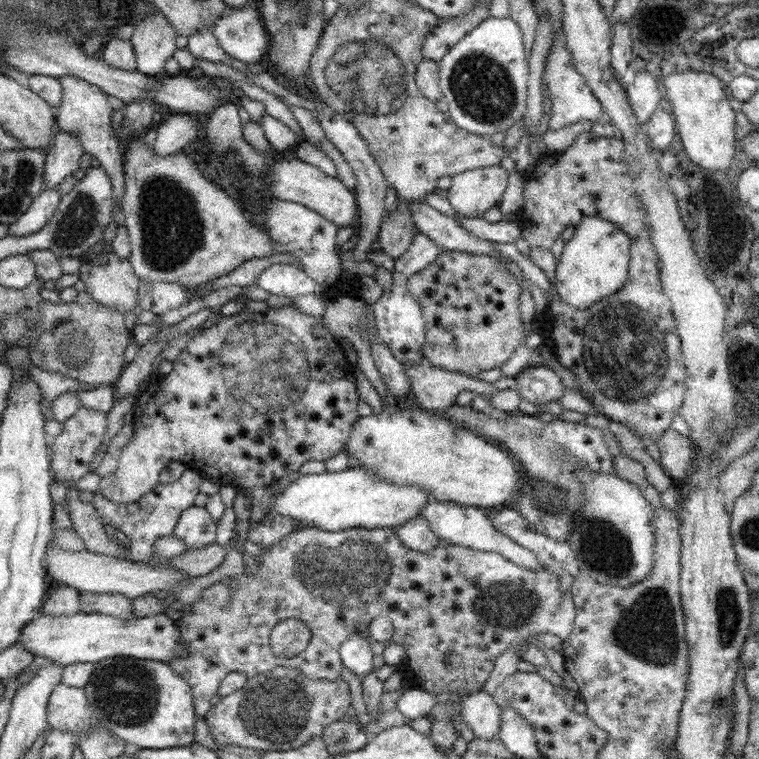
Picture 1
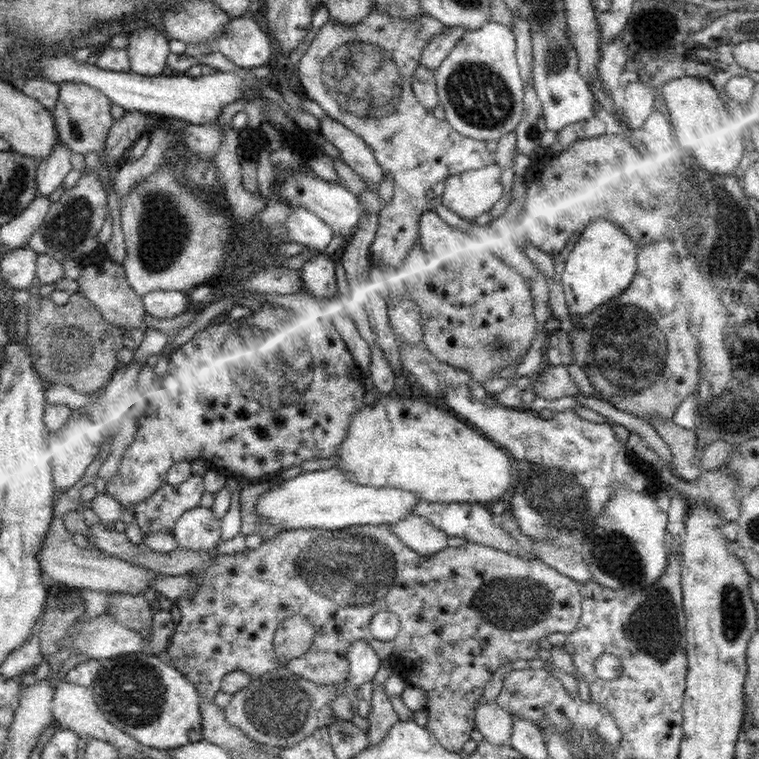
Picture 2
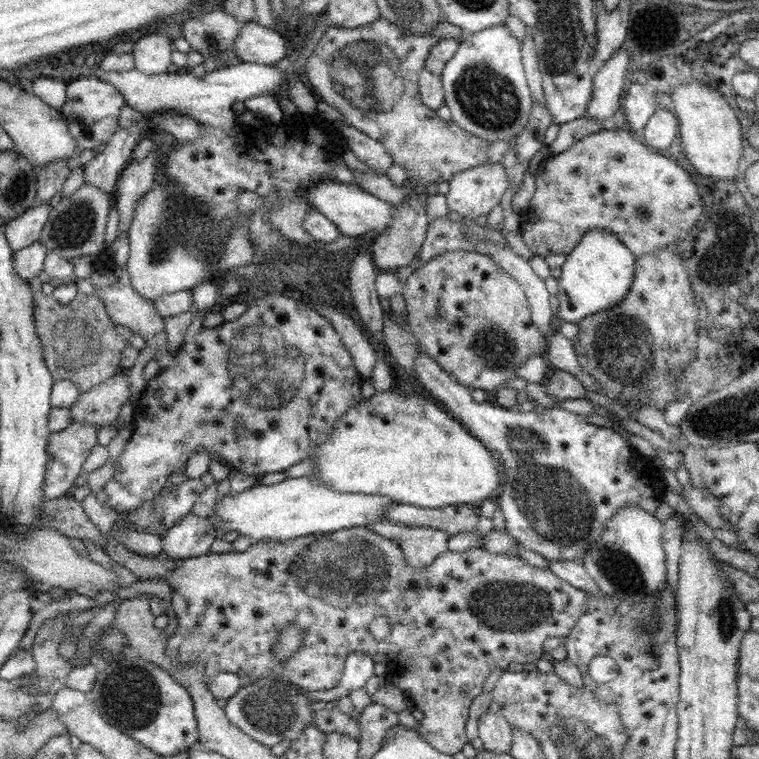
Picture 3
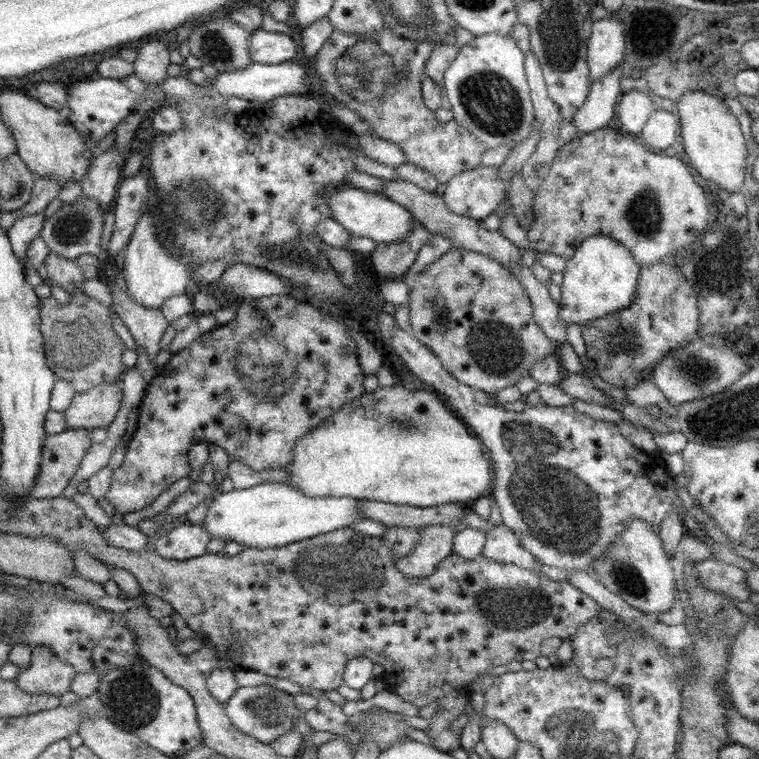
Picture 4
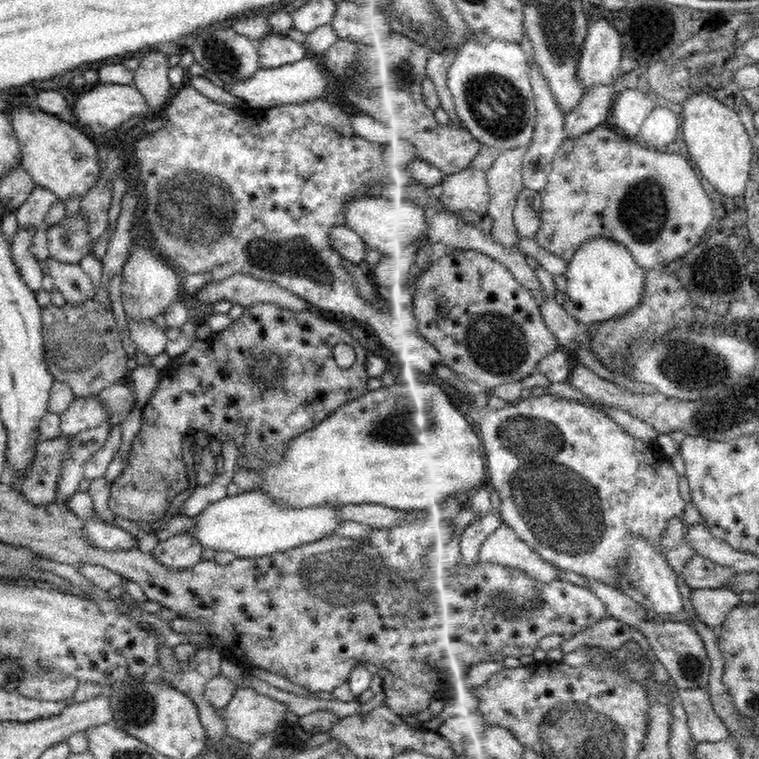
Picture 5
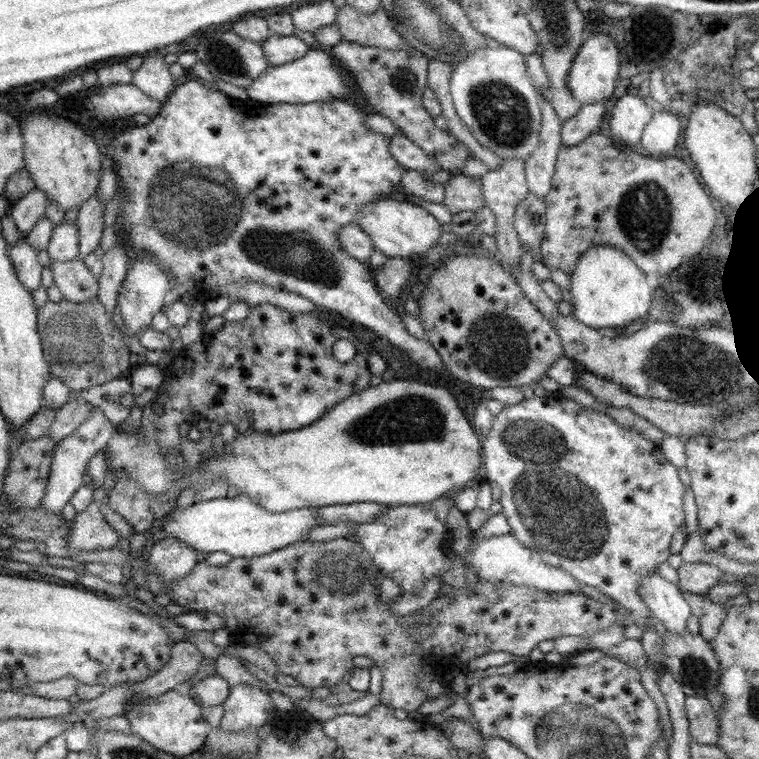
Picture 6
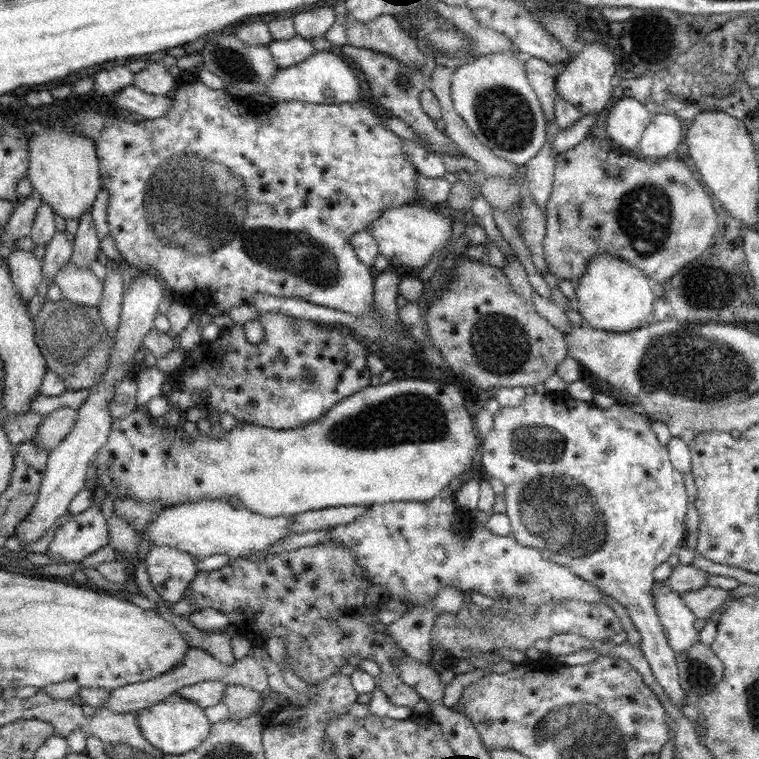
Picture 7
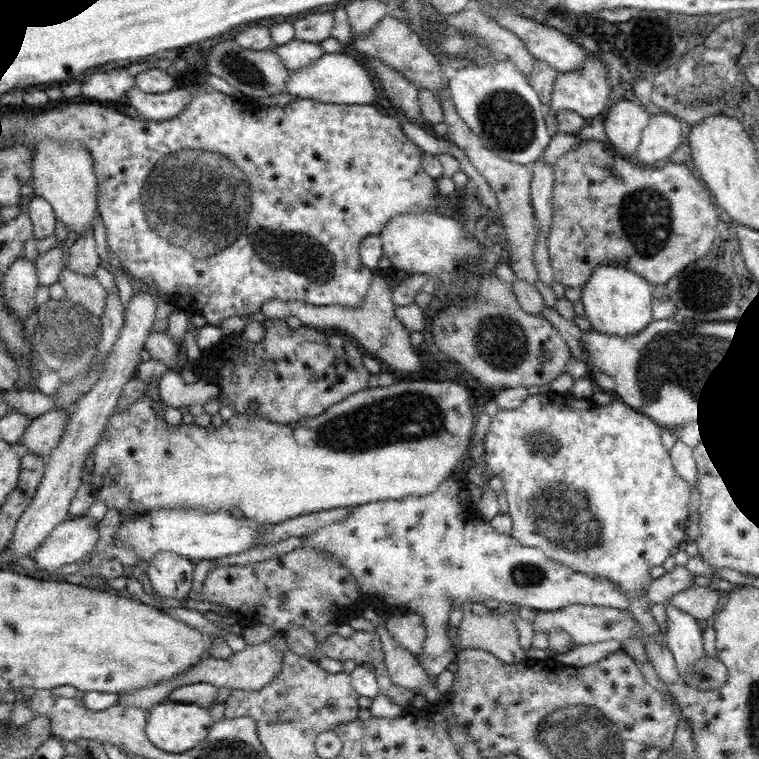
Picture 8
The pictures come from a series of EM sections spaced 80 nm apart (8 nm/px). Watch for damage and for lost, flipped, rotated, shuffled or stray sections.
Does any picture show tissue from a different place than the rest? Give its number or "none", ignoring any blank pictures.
none

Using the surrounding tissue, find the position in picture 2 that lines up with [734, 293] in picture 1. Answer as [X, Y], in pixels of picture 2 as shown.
[739, 291]

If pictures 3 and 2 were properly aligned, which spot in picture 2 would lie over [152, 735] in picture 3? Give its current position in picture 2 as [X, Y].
[157, 733]

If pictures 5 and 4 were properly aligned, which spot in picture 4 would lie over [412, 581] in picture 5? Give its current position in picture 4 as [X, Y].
[411, 577]

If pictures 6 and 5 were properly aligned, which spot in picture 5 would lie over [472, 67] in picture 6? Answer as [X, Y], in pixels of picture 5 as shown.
[472, 63]

